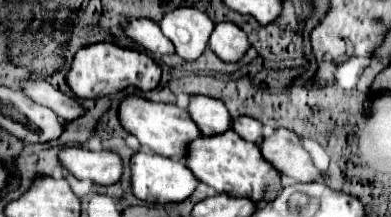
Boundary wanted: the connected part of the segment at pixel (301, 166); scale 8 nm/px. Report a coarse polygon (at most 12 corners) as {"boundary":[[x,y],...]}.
{"boundary":[[288,129],[262,139],[264,159],[280,171],[283,189],[324,175]]}

